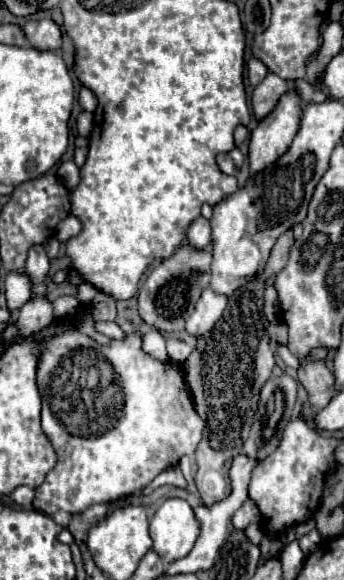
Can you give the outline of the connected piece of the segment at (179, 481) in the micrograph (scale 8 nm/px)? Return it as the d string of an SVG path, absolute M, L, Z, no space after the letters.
M174 466L174 468L168 468L166 472L162 472L162 474L160 474L160 476L150 484L150 486L146 486L146 488L140 490L140 492L142 492L142 494L148 494L148 492L152 492L154 488L158 488L158 486L162 486L162 484L174 484L174 486L186 488L186 480L184 480L180 468Z

